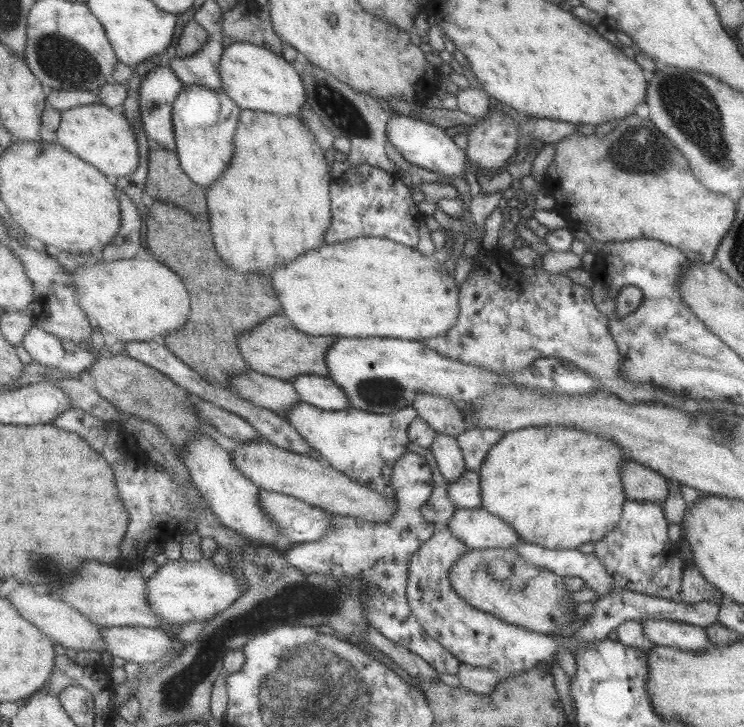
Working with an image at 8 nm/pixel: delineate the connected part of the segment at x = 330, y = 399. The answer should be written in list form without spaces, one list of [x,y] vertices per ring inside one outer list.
[[[299,375],[291,379],[303,402],[323,410],[345,410],[350,406],[347,393],[329,376]]]

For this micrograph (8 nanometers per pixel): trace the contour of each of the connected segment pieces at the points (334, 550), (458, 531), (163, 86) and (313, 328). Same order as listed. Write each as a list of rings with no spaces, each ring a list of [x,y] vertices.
[[[406,453],[395,462],[391,476],[397,511],[389,521],[371,522],[354,516],[333,514],[334,525],[326,537],[315,542],[297,543],[284,551],[287,562],[305,574],[326,574],[333,578],[352,576],[366,582],[368,594],[364,600],[370,624],[385,638],[404,646],[427,662],[436,672],[455,674],[459,660],[430,636],[414,620],[406,601],[409,560],[417,547],[437,530],[420,513],[420,506],[433,490],[430,468],[417,454]]]
[[[481,507],[455,509],[445,526],[469,549],[513,549],[523,541],[511,526]]]
[[[156,66],[144,76],[138,89],[138,107],[140,108],[140,118],[143,120],[145,133],[160,146],[174,151],[177,150],[172,108],[175,99],[185,88],[185,85],[171,66]]]
[[[361,237],[353,240],[339,242],[339,244],[325,243],[319,250],[311,250],[303,254],[303,258],[279,265],[271,274],[272,281],[275,284],[275,290],[279,294],[279,300],[283,302],[285,314],[289,316],[291,322],[305,334],[312,335],[331,335],[338,337],[381,337],[381,338],[401,338],[403,340],[424,340],[437,335],[442,335],[456,321],[457,312],[459,312],[458,290],[453,280],[453,274],[449,275],[443,268],[443,264],[435,263],[432,256],[419,254],[416,249],[403,246],[401,243],[395,243],[385,238]]]

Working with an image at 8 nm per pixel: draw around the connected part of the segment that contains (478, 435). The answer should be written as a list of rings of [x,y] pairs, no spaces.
[[[469,428],[453,436],[463,455],[464,467],[477,471],[491,446],[495,446],[503,433],[494,428]]]

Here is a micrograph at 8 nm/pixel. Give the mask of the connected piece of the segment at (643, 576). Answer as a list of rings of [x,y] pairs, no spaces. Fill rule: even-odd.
[[[625,499],[619,520],[603,538],[595,541],[592,552],[620,588],[649,596],[693,604],[699,601],[720,603],[723,597],[704,579],[691,562],[677,555],[677,546],[667,537],[667,521],[661,505]]]

